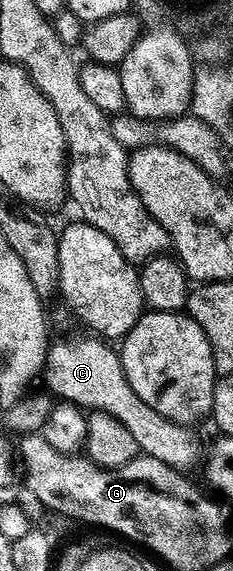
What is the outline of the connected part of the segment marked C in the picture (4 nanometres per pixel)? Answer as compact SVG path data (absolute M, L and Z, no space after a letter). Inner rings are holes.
M93 334L85 336L65 336L62 340L54 339L45 355L43 367L44 387L58 401L76 404L82 410L106 412L111 418L119 418L123 426L135 438L138 449L151 458L159 458L167 466L178 470L189 470L202 455L201 444L192 427L182 426L163 418L135 390L131 390L131 382L127 382L127 374L121 365L121 357L113 352L104 339Z

